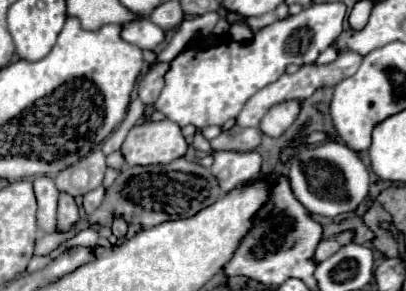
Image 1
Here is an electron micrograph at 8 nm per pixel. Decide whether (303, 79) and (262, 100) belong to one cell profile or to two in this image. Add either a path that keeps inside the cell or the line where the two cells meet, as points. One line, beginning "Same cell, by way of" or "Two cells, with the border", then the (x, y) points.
Same cell, by way of (283, 92)

